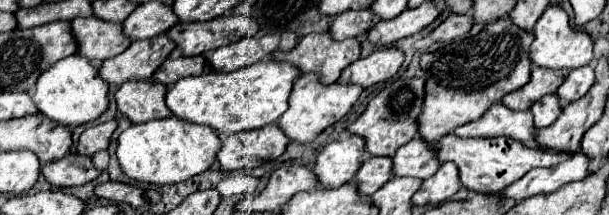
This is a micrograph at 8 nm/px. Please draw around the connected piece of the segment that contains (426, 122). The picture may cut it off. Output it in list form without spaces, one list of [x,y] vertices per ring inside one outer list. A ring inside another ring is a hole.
[[[498,19],[470,39],[452,41],[436,51],[424,53],[420,67],[426,77],[426,97],[422,117],[418,117],[420,135],[436,143],[456,127],[482,117],[504,95],[524,87],[530,81],[532,61],[528,49],[532,41],[532,31],[520,29],[510,19]]]

